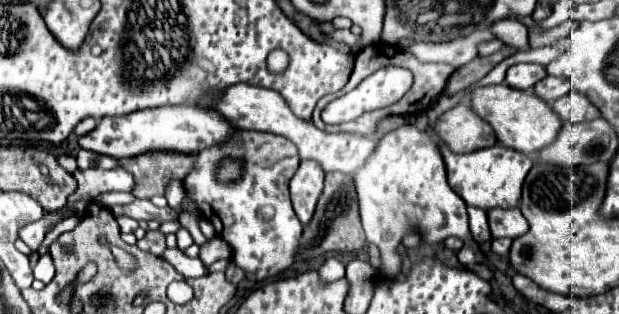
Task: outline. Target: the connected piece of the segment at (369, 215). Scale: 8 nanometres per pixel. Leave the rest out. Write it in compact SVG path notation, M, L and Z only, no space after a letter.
M403 125L387 135L383 135L377 141L375 151L371 153L371 157L367 159L367 163L357 169L353 175L353 185L357 191L357 199L359 199L359 213L361 213L361 221L363 221L363 229L367 229L367 241L369 243L377 243L377 245L399 245L401 239L411 231L411 229L419 229L421 237L429 243L441 243L447 237L459 237L463 241L463 247L459 251L459 261L463 265L469 263L486 263L486 258L480 250L480 246L473 241L471 233L469 233L469 225L467 225L467 205L465 201L449 187L447 183L447 173L445 173L445 163L443 157L439 153L437 143L425 133L419 131L413 125Z

